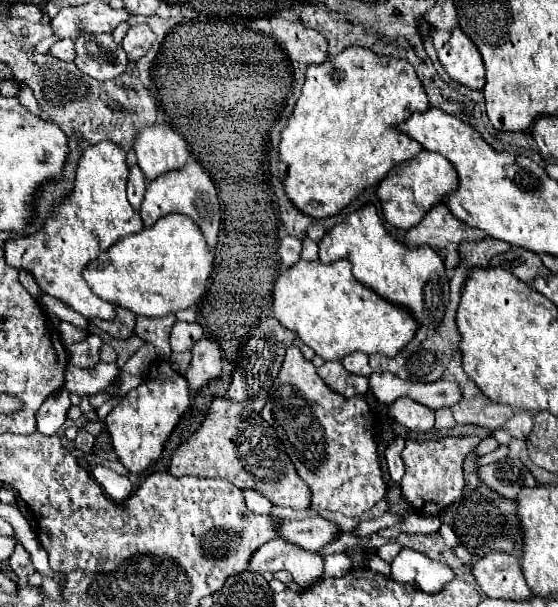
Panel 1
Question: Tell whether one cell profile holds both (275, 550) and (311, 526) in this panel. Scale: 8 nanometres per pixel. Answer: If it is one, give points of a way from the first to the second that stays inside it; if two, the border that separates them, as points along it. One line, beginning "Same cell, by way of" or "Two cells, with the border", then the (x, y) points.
Two cells, with the border (279, 536), (283, 537), (284, 539), (287, 539), (287, 542), (294, 543), (295, 546), (302, 547), (303, 550), (317, 552)

